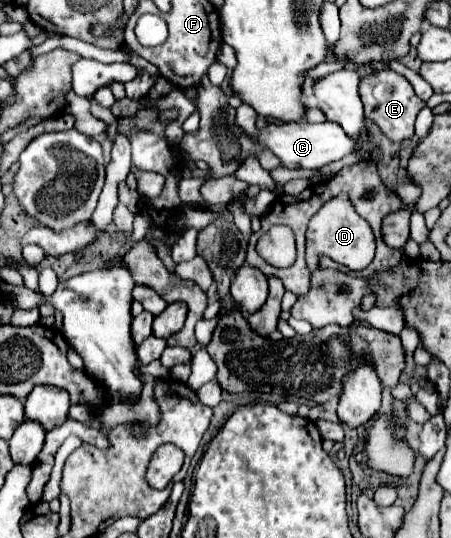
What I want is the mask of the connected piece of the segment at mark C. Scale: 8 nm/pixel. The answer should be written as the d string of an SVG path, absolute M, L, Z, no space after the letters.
M241 104L237 108L237 124L259 144L265 144L267 148L271 148L275 152L275 156L279 156L281 164L287 168L321 168L325 164L331 164L347 154L353 154L359 150L359 146L363 144L363 140L359 138L351 138L343 132L343 128L339 128L339 124L335 122L321 122L321 124L307 124L307 122L287 122L283 126L277 124L269 124L263 132L255 130L255 120L257 114L251 106Z

